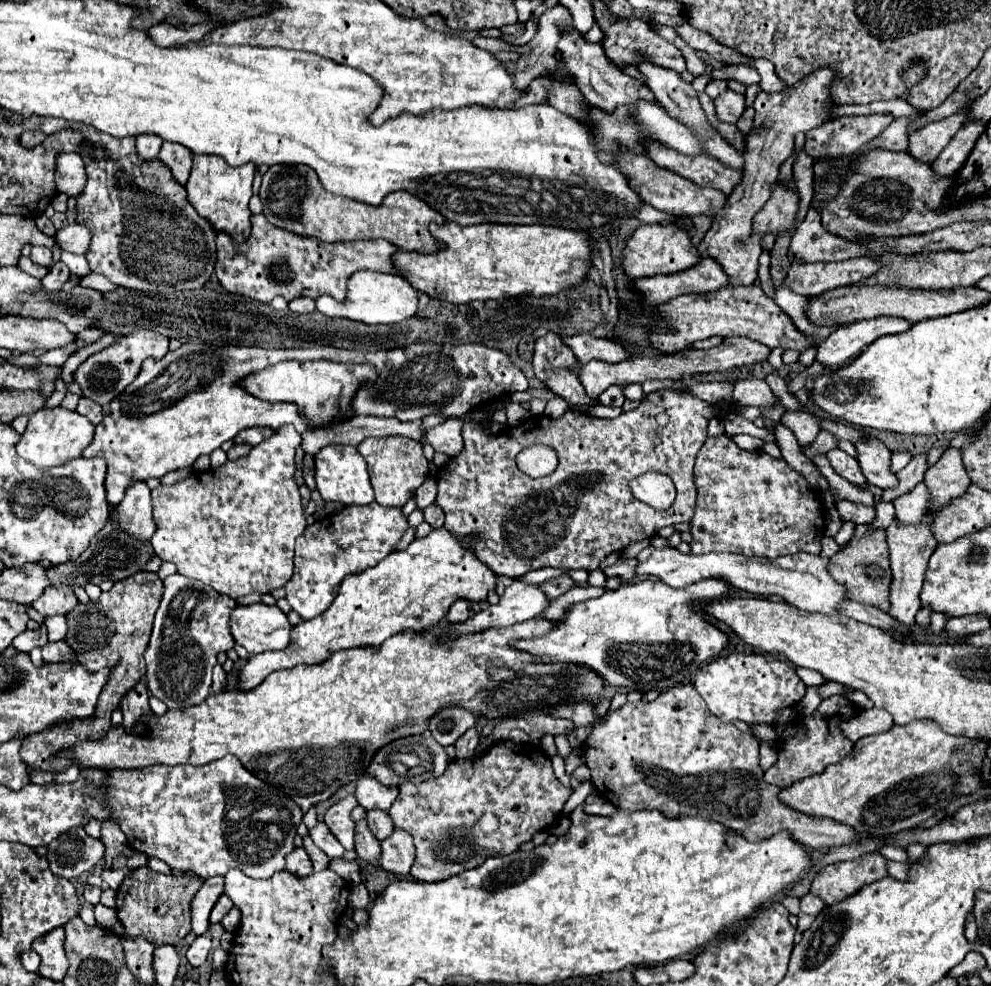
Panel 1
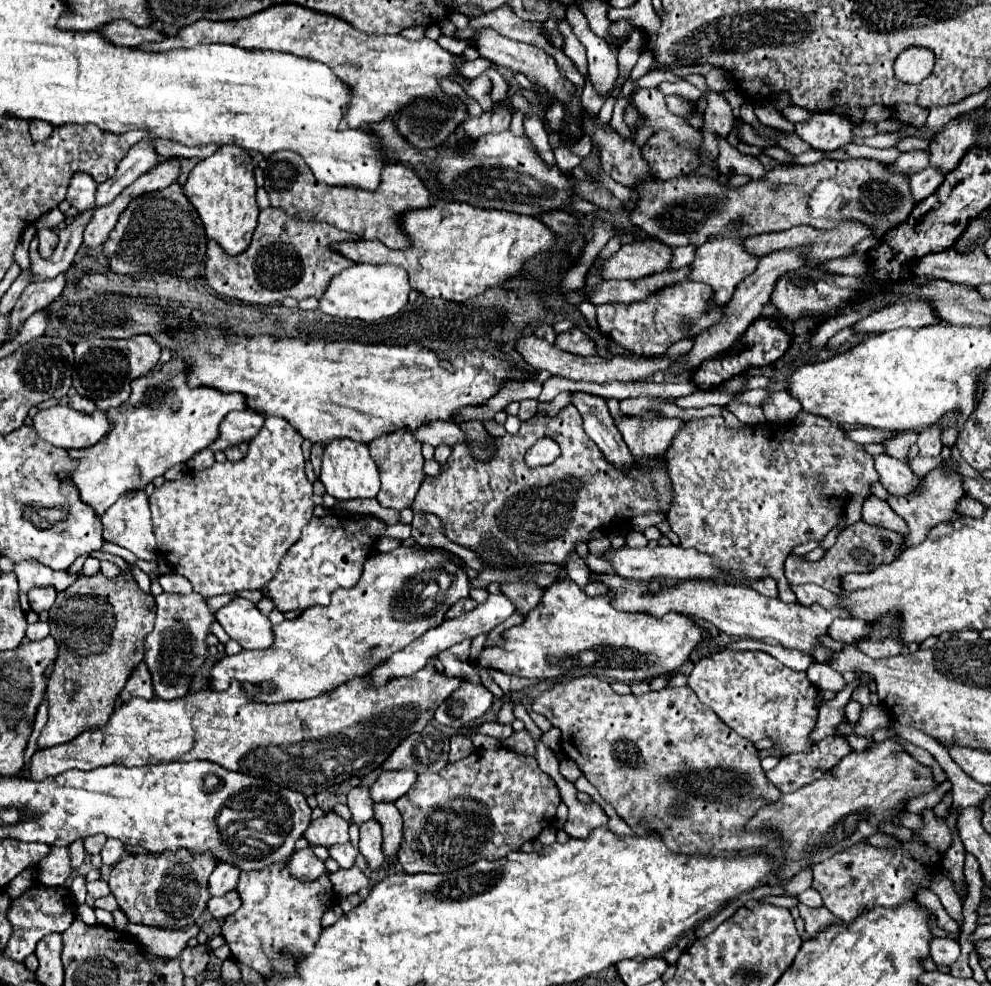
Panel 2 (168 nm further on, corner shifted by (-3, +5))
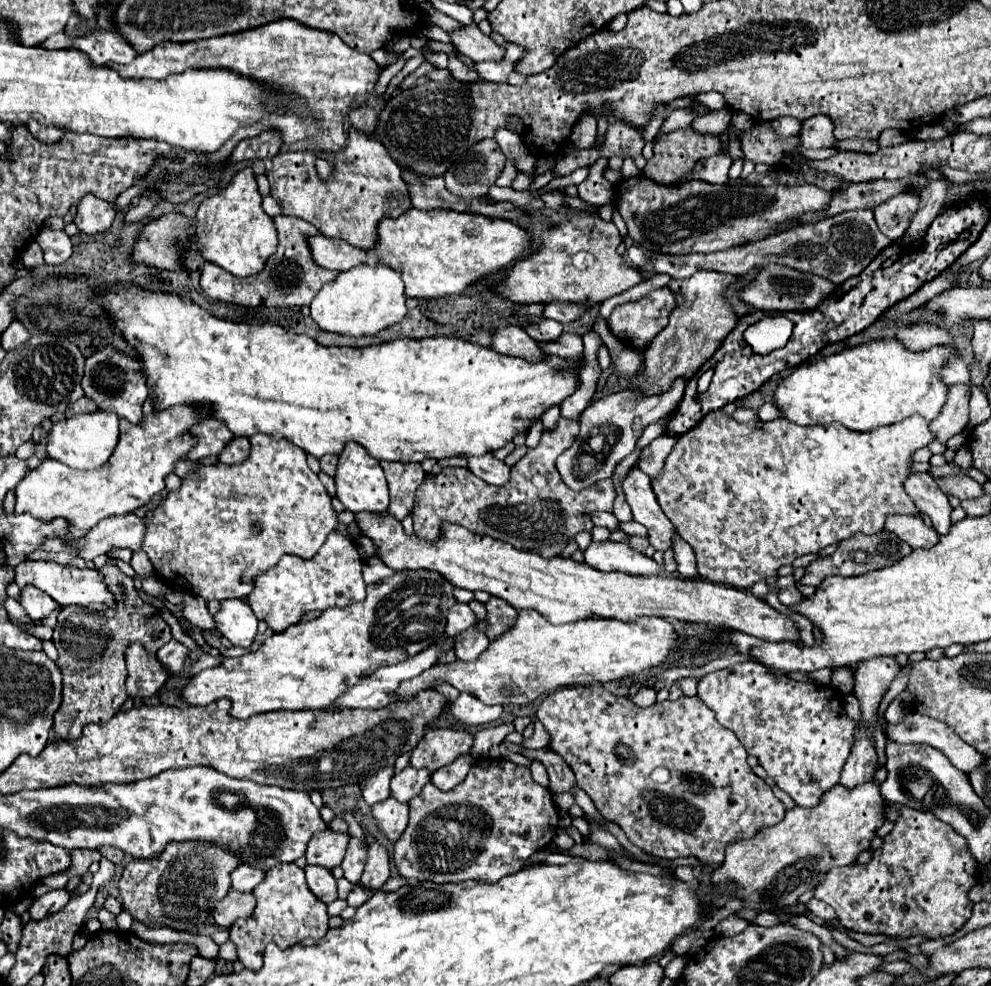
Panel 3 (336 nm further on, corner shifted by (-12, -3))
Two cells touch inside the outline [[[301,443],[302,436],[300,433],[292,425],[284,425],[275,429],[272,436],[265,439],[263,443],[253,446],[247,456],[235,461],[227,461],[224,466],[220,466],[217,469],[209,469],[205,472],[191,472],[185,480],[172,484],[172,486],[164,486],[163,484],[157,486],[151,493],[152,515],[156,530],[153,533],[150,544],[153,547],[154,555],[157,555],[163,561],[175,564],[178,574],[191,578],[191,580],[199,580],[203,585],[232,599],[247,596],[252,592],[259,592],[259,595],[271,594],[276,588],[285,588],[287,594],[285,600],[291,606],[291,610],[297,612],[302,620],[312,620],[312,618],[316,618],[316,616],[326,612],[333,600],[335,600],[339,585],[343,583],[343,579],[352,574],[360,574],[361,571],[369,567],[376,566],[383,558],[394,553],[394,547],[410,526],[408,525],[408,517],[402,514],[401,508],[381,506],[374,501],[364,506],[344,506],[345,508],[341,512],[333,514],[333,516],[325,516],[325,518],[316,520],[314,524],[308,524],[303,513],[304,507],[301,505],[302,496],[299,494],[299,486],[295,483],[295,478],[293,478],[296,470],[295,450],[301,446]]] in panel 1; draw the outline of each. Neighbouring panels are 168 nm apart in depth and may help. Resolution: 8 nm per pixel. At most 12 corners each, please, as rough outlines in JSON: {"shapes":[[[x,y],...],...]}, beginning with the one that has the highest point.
{"shapes":[[[292,425],[152,490],[154,555],[232,599],[293,575]],[[350,505],[296,540],[285,600],[326,612],[343,579],[394,553],[401,508]]]}

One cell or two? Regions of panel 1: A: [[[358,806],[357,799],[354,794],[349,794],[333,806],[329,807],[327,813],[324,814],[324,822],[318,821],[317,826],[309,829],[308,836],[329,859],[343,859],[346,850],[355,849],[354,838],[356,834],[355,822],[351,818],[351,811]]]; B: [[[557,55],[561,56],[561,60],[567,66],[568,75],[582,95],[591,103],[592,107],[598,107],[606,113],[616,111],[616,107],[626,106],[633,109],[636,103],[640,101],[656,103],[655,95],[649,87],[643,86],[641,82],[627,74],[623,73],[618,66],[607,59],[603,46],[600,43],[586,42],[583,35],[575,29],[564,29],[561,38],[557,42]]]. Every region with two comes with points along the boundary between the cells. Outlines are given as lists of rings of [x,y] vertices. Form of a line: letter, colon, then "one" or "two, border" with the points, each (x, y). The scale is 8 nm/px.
A: two, border (324, 822), (330, 833), (345, 850)
B: one

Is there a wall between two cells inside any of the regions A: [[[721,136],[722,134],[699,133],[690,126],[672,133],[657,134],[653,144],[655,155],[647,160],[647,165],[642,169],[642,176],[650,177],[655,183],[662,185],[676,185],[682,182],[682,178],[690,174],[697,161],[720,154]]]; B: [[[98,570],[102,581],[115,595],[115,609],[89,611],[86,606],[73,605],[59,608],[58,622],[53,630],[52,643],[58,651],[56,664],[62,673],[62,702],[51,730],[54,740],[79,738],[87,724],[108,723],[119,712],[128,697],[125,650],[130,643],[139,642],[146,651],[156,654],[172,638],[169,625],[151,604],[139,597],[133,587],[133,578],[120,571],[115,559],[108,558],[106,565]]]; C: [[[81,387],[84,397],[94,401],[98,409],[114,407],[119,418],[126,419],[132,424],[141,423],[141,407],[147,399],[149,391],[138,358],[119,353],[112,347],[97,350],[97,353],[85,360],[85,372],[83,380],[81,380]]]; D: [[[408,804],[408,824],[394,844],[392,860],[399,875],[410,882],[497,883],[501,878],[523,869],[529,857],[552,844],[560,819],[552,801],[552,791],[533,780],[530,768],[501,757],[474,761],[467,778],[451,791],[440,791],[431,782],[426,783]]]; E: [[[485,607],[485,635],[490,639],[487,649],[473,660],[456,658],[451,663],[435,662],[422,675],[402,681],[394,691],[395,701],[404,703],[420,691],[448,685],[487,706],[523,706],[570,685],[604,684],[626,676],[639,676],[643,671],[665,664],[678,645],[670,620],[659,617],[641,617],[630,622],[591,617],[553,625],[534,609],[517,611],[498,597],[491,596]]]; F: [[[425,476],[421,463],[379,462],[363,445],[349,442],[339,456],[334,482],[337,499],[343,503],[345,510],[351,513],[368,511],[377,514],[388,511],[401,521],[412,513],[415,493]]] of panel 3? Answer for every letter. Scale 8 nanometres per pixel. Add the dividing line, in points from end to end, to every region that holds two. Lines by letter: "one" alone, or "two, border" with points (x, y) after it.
A: one
B: one
C: one
D: one
E: two, border (518, 611), (514, 622), (490, 640)
F: two, border (380, 462), (379, 464), (389, 491), (388, 510)

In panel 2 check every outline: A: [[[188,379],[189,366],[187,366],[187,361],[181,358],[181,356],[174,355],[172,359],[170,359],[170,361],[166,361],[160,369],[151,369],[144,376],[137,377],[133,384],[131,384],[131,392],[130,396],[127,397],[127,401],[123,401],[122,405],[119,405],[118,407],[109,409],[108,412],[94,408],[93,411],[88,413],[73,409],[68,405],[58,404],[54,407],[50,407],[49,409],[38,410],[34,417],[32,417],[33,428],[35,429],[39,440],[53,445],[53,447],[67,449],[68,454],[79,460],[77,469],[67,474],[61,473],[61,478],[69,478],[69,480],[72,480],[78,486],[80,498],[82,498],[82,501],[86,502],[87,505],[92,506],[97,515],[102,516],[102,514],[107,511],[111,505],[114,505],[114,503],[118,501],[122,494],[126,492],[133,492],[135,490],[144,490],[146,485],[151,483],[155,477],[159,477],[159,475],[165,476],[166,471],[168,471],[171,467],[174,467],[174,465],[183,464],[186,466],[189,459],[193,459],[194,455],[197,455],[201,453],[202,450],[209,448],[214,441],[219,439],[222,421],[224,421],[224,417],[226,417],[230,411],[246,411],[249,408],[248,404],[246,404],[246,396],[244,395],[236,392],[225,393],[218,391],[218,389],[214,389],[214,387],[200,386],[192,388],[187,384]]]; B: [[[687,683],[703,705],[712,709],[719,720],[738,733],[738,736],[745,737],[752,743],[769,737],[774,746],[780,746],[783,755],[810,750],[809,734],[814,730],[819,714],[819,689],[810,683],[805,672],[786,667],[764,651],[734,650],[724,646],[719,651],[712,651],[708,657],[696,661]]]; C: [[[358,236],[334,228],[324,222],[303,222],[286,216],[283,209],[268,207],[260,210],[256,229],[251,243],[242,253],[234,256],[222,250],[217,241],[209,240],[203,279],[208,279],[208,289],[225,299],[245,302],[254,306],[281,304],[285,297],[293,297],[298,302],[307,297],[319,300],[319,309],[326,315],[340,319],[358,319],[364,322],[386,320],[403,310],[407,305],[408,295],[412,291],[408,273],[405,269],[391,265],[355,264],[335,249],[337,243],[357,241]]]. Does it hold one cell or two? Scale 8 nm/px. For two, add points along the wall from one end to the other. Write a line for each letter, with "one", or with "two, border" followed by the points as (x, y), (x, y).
A: two, border (106, 412), (105, 418), (108, 430), (105, 434), (90, 446), (68, 450)
B: one
C: two, border (354, 264), (341, 270), (329, 282), (319, 300)

